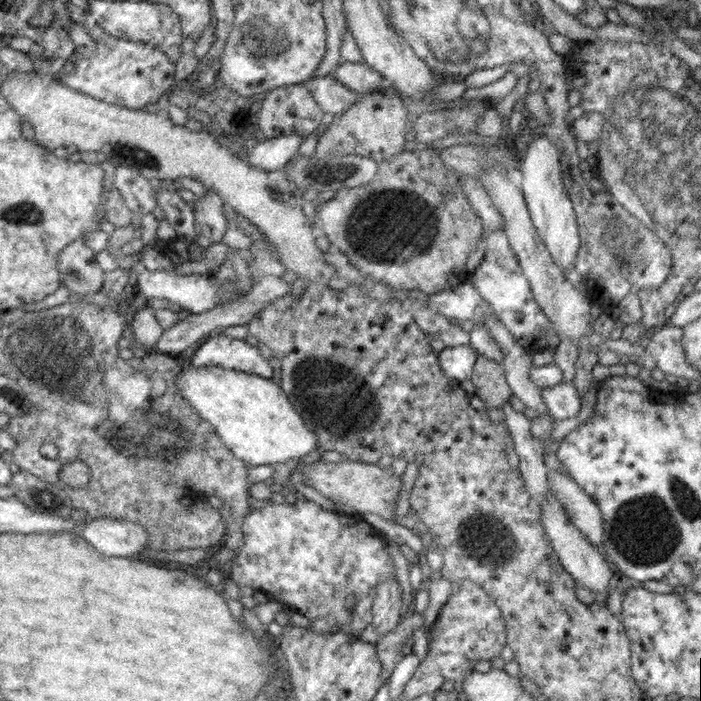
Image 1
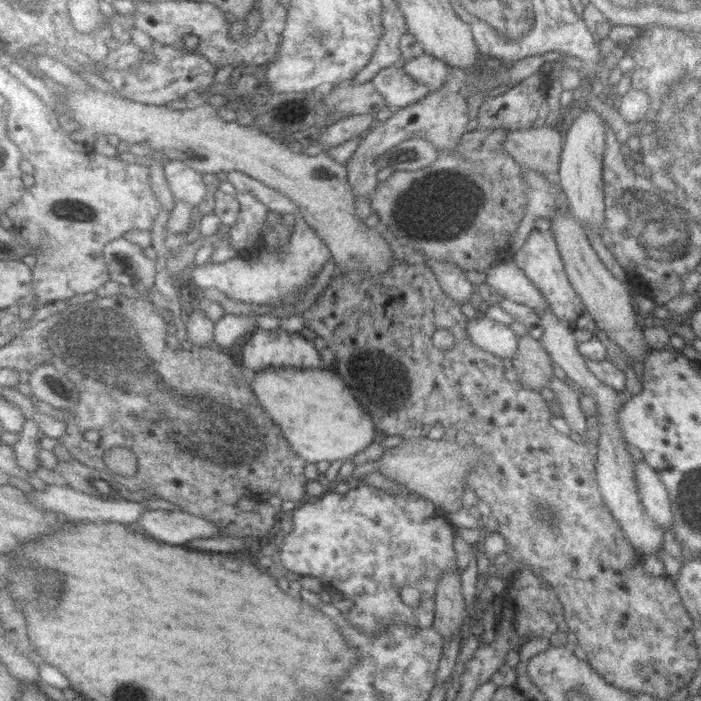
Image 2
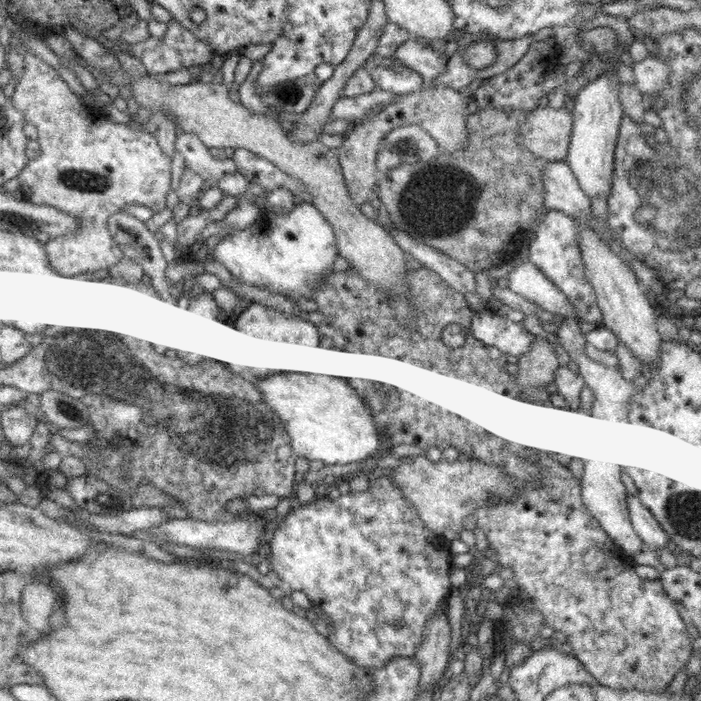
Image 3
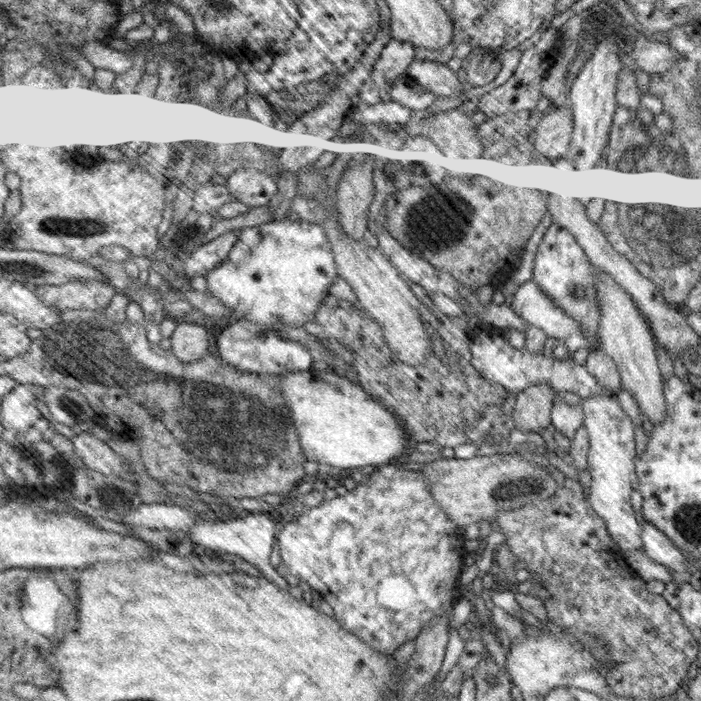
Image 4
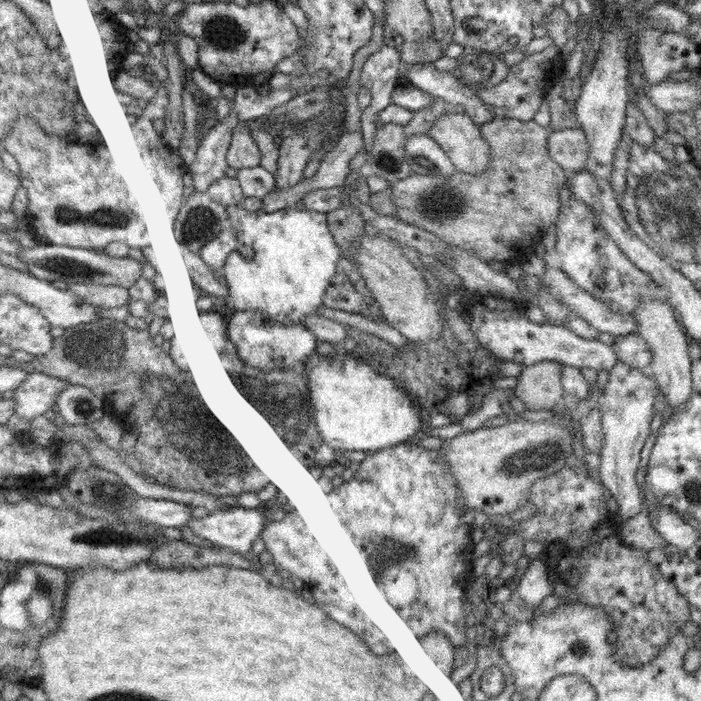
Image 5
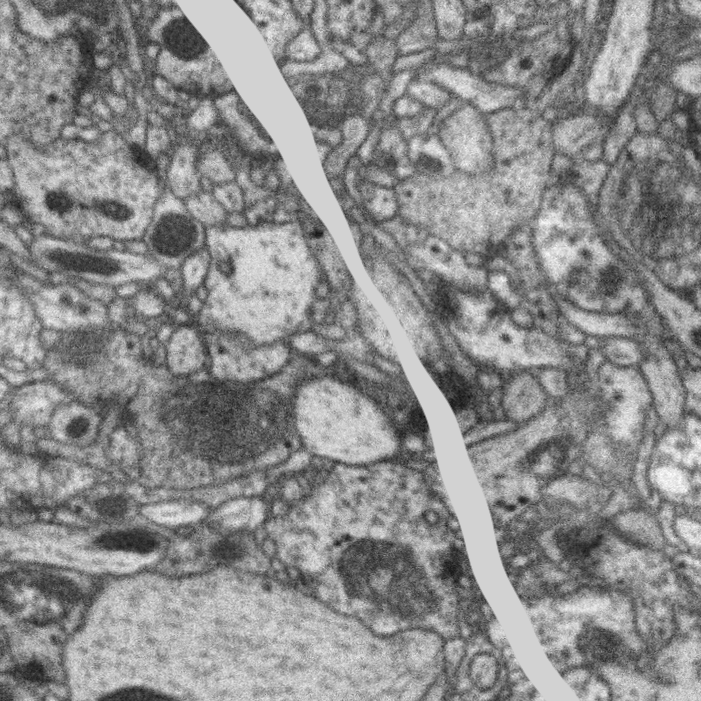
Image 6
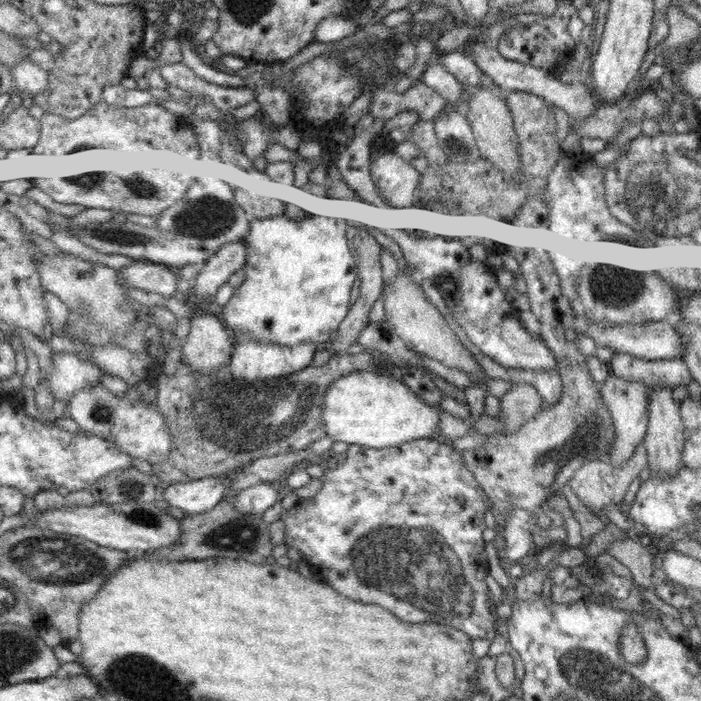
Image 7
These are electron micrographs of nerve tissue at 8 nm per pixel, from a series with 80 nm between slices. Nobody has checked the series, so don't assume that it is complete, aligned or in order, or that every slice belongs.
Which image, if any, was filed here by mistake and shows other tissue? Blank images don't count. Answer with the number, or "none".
none

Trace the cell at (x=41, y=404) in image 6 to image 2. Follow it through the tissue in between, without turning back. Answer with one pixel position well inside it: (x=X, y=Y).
(x=12, y=419)

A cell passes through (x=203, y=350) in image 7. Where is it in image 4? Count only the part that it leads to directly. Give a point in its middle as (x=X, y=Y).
(x=188, y=342)

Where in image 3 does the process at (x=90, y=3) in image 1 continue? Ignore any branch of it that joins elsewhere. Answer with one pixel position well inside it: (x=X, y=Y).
(x=225, y=29)

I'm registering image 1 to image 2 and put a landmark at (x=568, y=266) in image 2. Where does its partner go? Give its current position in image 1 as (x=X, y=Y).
(x=532, y=284)

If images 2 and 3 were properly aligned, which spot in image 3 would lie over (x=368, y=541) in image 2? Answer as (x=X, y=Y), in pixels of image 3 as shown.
(x=360, y=560)

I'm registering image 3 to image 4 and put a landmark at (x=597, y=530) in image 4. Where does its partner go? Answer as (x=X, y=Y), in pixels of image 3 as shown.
(x=589, y=522)

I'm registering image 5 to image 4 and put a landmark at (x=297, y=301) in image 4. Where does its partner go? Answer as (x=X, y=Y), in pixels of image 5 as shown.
(x=303, y=283)

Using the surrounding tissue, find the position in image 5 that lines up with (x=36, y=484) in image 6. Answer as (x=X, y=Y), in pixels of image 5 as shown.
(x=42, y=465)

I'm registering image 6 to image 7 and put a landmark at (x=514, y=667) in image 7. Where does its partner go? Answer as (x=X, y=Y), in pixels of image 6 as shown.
(x=495, y=664)

